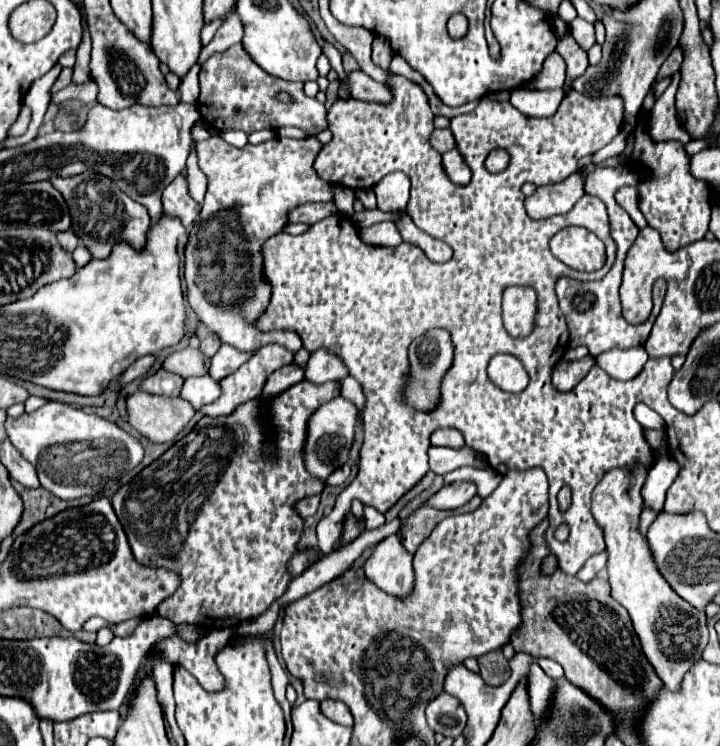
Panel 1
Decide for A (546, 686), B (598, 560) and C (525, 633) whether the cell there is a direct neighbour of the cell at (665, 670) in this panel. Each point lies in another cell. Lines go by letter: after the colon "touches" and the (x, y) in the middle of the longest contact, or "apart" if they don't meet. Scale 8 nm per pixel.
A: apart
B: touches (606, 560)
C: touches (633, 630)

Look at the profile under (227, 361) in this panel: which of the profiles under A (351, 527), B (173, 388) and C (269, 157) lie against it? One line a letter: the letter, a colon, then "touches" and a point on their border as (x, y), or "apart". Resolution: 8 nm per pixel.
A: apart
B: apart
C: touches (236, 348)

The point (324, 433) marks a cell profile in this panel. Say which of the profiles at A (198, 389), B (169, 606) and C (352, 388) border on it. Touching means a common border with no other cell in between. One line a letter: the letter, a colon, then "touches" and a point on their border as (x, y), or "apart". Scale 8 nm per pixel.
A: apart
B: touches (305, 441)
C: touches (350, 402)

